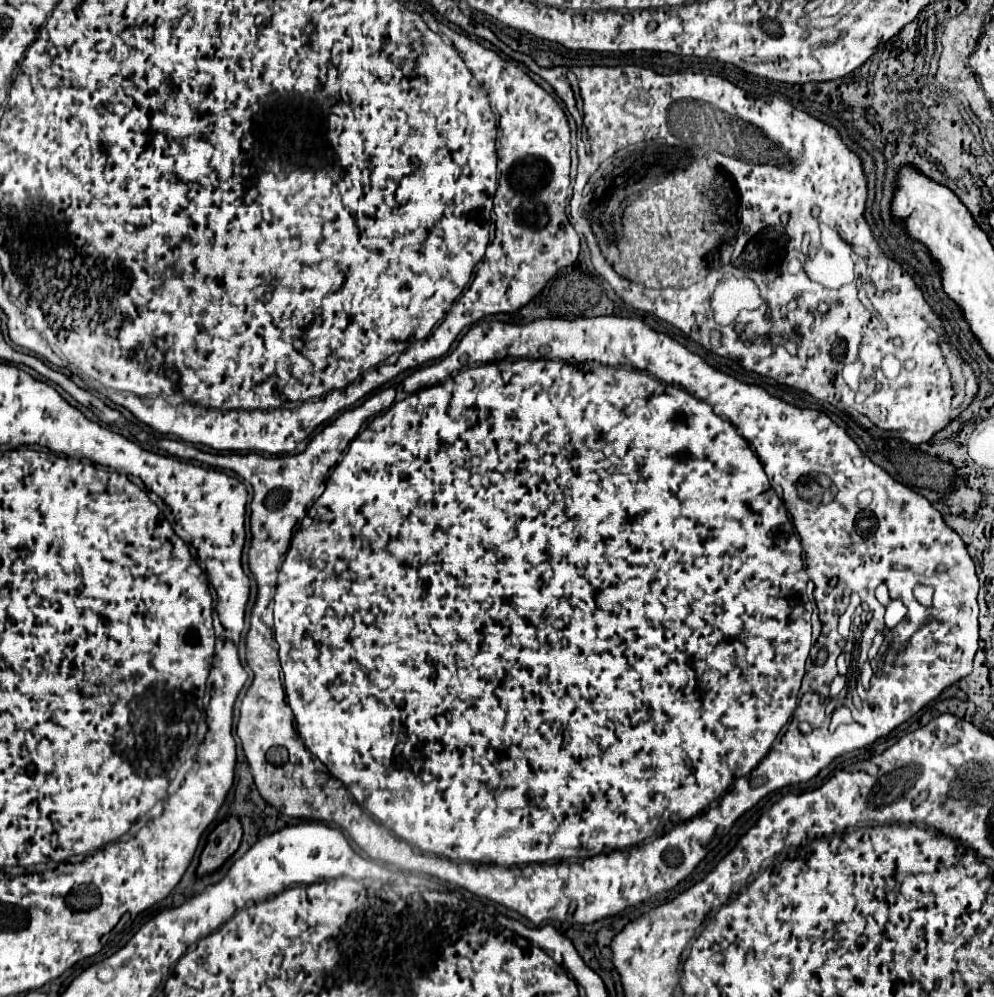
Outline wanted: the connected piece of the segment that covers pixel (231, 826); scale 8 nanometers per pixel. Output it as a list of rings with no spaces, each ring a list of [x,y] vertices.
[[[230,817],[216,825],[216,829],[208,835],[208,843],[200,855],[200,863],[196,869],[198,877],[218,871],[228,857],[234,855],[242,839],[242,827],[236,817]]]

